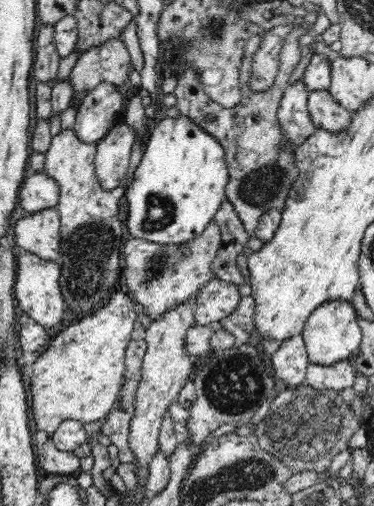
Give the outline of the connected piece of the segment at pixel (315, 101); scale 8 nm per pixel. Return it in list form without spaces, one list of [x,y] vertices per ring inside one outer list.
[[[326,90],[309,93],[307,107],[316,129],[338,134],[348,130],[352,122],[352,113],[342,108]]]

